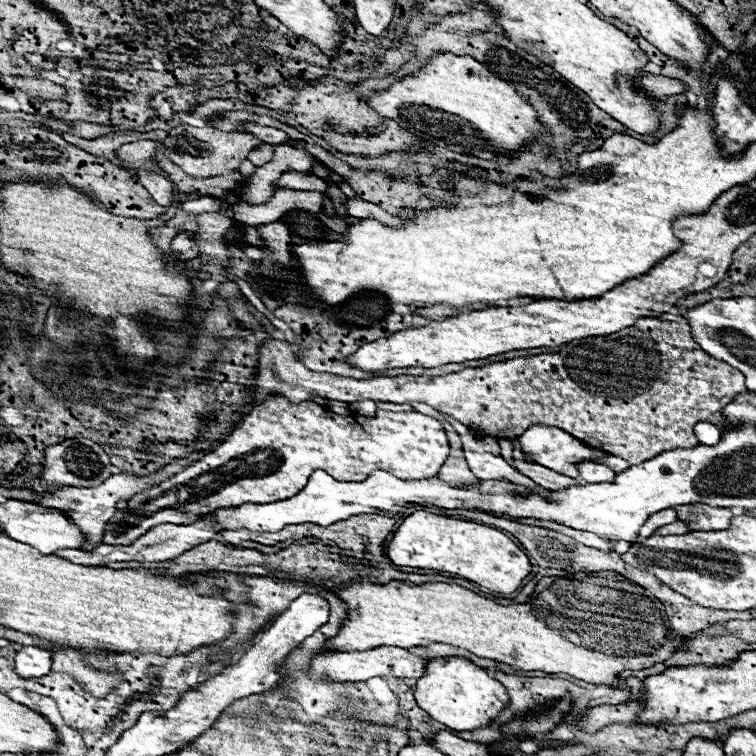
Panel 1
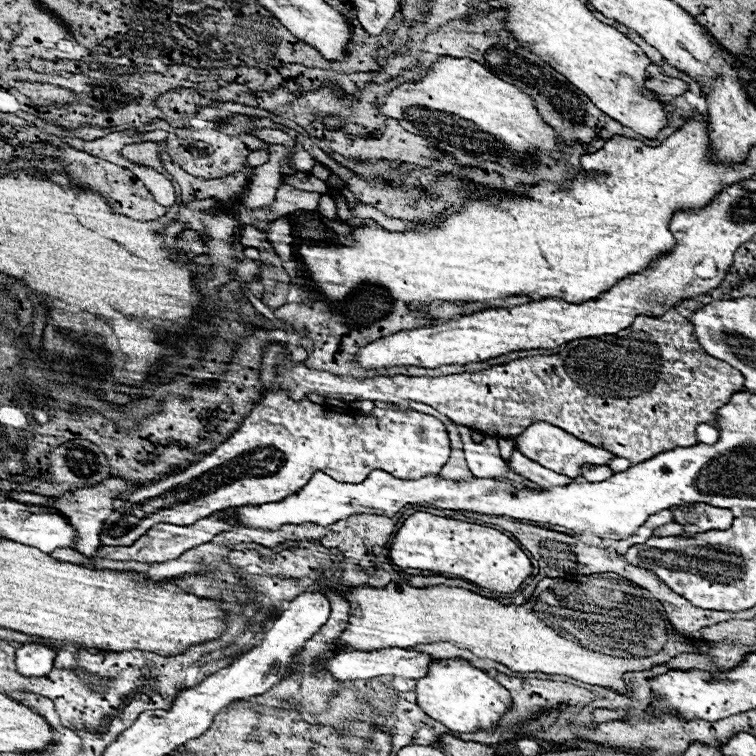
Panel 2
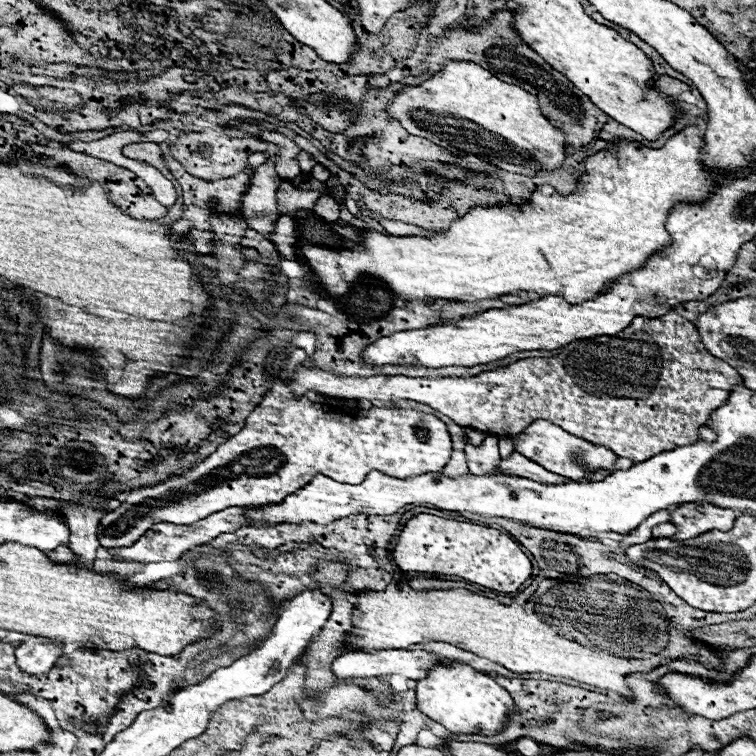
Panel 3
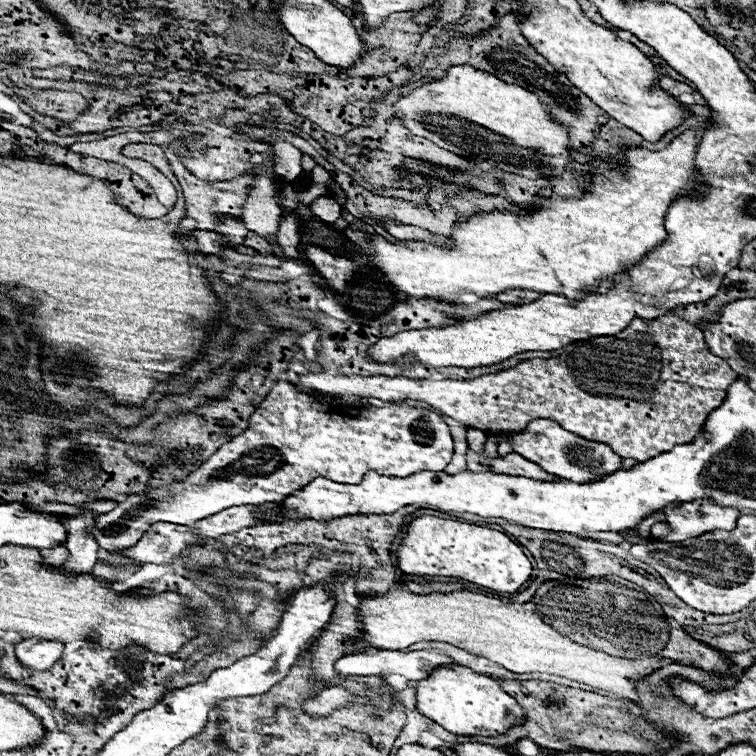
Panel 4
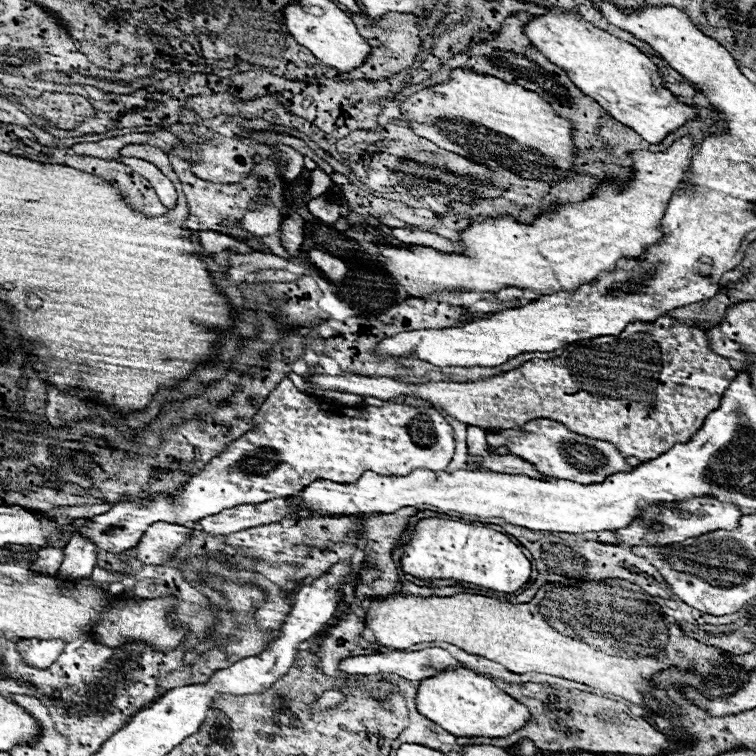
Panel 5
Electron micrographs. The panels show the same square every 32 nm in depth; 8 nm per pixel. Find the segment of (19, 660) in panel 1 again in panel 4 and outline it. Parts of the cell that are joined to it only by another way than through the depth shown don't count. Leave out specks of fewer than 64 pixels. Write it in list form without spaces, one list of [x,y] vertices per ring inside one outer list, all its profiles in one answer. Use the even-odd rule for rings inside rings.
[[[30,638],[16,644],[18,660],[32,670],[48,670],[48,666],[52,666],[62,652],[64,652],[64,642],[58,640],[40,642],[36,638]]]

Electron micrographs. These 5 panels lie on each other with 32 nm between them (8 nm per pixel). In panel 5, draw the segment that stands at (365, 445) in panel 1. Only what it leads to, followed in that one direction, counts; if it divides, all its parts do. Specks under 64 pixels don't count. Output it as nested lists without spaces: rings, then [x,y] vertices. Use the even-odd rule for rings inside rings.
[[[286,378],[276,390],[266,398],[254,416],[254,428],[246,432],[242,438],[232,442],[222,454],[212,458],[212,462],[192,476],[186,486],[182,486],[180,494],[172,500],[170,496],[154,496],[152,500],[142,498],[136,502],[120,502],[112,506],[108,512],[92,516],[84,526],[78,528],[78,534],[92,540],[100,550],[120,554],[128,548],[134,548],[140,542],[144,530],[152,526],[152,522],[176,522],[176,524],[192,524],[194,520],[202,520],[206,516],[218,514],[228,506],[240,506],[244,502],[266,502],[268,498],[290,498],[312,484],[316,478],[332,480],[332,482],[356,482],[366,470],[384,476],[404,476],[414,468],[428,470],[446,470],[448,462],[454,456],[454,436],[452,426],[442,418],[436,408],[426,406],[408,406],[398,402],[386,402],[384,406],[358,406],[358,418],[350,418],[338,412],[336,406],[324,404],[310,394],[298,392],[296,386]]]

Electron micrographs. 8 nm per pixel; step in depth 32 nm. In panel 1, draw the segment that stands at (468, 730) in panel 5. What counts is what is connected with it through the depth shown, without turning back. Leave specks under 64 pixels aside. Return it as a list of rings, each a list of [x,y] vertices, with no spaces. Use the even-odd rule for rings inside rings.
[[[434,658],[426,666],[426,674],[418,678],[414,690],[418,706],[440,724],[456,732],[470,732],[476,728],[486,728],[494,722],[500,712],[508,706],[508,690],[496,682],[484,668],[474,666],[466,658]]]

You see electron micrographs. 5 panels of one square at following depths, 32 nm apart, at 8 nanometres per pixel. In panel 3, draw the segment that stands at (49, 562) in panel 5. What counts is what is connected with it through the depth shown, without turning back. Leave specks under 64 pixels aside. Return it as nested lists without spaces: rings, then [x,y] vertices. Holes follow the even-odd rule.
[[[58,546],[56,550],[48,550],[48,552],[44,552],[44,554],[46,554],[48,560],[54,562],[54,564],[66,564],[66,562],[74,560],[74,554],[72,554],[66,546]]]

